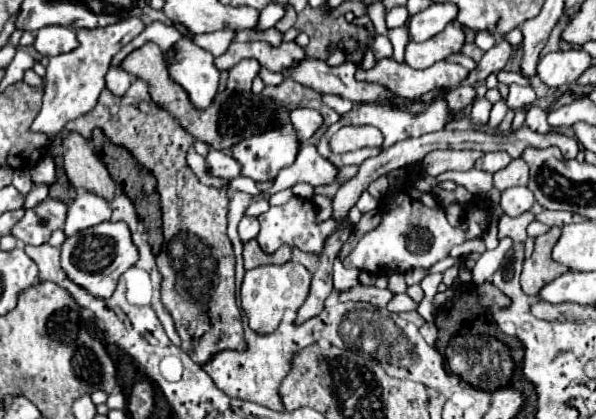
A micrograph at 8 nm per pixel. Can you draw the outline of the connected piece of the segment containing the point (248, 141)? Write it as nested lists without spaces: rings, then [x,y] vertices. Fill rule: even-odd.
[[[280,108],[278,114],[276,114],[276,120],[274,120],[274,126],[272,130],[260,134],[260,136],[252,136],[252,138],[244,138],[242,142],[238,142],[234,148],[232,148],[232,156],[240,162],[242,166],[242,174],[256,180],[256,182],[264,182],[264,180],[274,180],[276,174],[290,166],[294,162],[298,154],[298,138],[296,138],[296,132],[290,124],[290,118],[288,118],[288,110],[286,108]]]

